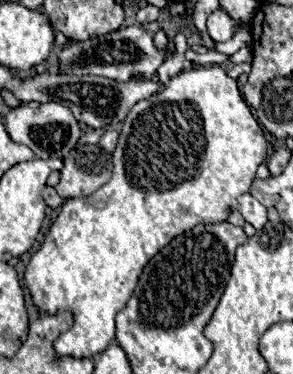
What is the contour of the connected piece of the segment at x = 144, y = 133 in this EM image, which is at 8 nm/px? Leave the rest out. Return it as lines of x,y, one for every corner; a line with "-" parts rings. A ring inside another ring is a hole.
218,64
184,70
150,100
140,100
122,122
118,146
112,154
114,174
110,182
88,198
70,198
62,204
58,218
24,272
24,284
38,312
72,312
74,316
72,326
54,340
56,356
96,358
104,352
114,340
114,318
130,300
148,260
188,228
200,222
224,222
238,208
238,196
250,190
256,168
266,160
266,154
268,140
260,124
242,100
236,80

